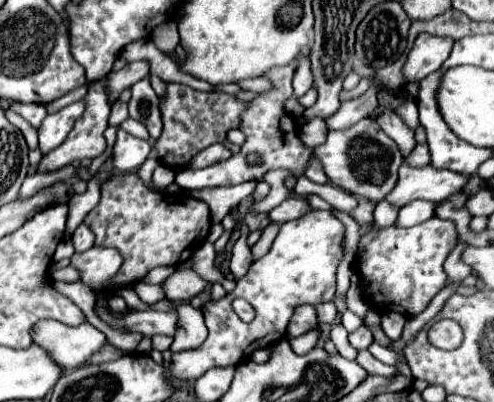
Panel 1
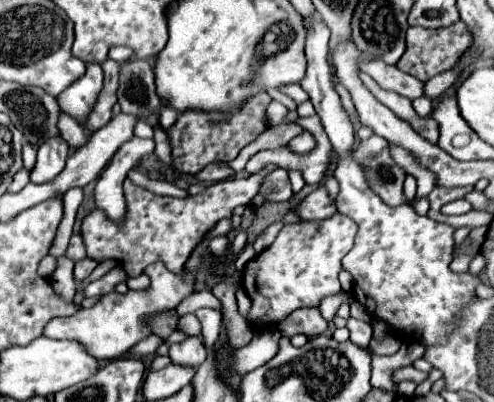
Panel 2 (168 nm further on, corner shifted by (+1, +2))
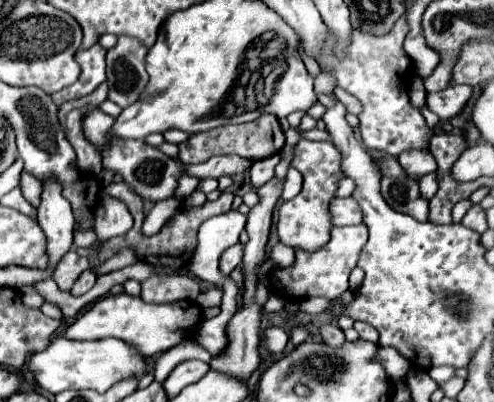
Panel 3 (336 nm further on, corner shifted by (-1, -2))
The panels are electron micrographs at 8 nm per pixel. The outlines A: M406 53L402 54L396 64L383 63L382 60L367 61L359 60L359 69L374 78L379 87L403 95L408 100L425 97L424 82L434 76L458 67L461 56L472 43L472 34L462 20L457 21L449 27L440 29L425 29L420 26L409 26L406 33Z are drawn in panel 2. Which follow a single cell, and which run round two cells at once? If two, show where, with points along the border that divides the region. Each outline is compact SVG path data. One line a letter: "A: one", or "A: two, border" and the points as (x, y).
A: two, border (394, 64), (409, 73), (423, 82)

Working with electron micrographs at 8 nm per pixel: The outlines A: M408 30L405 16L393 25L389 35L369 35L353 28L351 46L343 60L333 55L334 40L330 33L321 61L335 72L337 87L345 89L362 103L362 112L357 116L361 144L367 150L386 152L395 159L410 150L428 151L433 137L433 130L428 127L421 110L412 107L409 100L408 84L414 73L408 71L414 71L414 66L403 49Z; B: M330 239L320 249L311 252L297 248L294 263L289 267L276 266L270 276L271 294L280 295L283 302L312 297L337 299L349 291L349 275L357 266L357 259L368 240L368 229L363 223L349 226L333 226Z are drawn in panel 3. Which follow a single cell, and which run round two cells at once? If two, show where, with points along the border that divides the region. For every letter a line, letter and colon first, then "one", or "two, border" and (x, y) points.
A: one
B: one

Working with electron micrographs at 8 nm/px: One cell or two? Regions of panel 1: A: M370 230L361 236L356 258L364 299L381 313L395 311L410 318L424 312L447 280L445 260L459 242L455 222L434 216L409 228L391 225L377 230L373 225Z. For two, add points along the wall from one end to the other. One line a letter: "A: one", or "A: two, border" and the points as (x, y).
A: one

